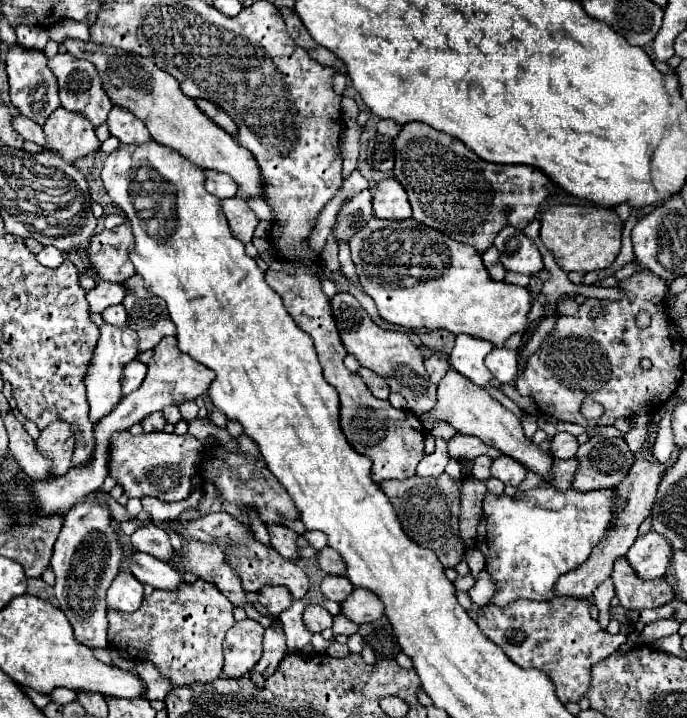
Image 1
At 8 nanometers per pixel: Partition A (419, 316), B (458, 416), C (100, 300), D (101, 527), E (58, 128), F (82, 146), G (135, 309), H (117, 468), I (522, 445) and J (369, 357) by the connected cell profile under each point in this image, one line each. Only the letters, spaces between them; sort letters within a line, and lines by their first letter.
A
B I
C
D
E F
G
H
J

